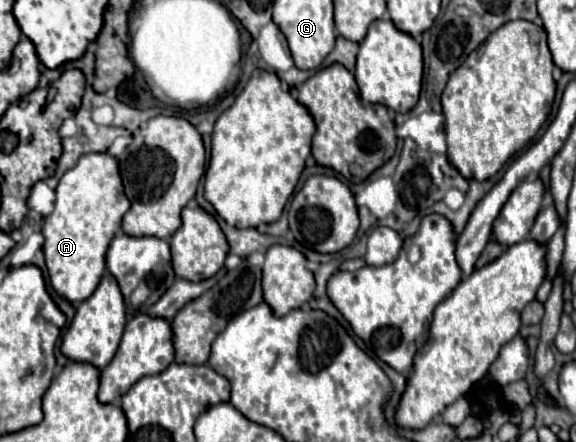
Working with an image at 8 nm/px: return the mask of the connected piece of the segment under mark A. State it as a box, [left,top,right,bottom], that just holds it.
[42,152,130,304]

